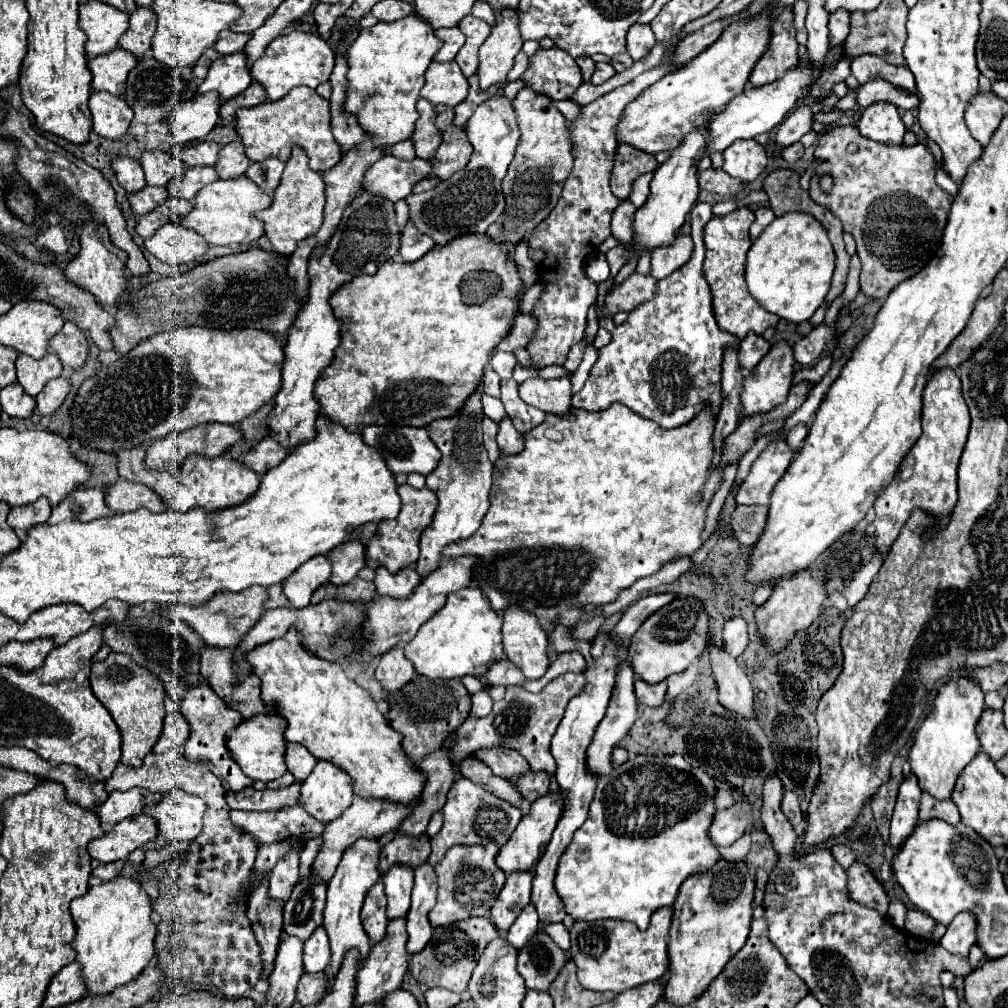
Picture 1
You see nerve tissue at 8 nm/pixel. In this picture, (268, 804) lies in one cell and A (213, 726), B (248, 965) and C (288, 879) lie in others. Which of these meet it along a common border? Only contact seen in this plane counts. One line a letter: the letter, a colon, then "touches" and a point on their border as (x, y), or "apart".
A: touches (238, 791)
B: touches (226, 801)
C: apart

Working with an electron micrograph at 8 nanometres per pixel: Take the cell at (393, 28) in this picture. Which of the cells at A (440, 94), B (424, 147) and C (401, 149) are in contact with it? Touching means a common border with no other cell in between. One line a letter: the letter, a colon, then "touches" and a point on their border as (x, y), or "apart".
A: touches (424, 78)
B: touches (417, 119)
C: touches (400, 141)

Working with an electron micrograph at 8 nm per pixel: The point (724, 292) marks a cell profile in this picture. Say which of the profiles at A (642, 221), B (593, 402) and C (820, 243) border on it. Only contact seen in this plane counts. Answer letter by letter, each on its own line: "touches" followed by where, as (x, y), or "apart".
A: apart
B: touches (709, 284)
C: touches (749, 289)

